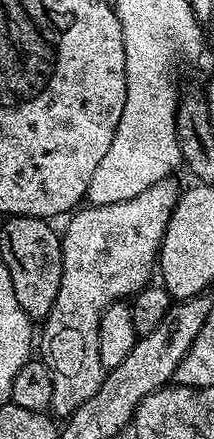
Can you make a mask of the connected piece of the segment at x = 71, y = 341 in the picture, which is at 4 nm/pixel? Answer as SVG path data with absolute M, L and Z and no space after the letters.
M173 178L162 179L156 185L146 189L144 193L136 193L136 197L131 199L105 203L99 207L83 206L65 220L67 221L66 235L64 231L61 236L60 293L56 293L56 301L52 301L52 309L40 327L40 347L42 343L40 358L52 371L50 411L55 416L70 416L76 409L80 409L80 405L84 405L84 401L88 401L88 397L92 397L92 393L96 393L96 389L100 389L104 374L98 352L100 317L108 305L129 300L151 282L150 274L153 276L156 271L158 250L162 244L164 229L168 229L170 214L174 212L174 206L180 194L180 187L177 187L174 182Z

